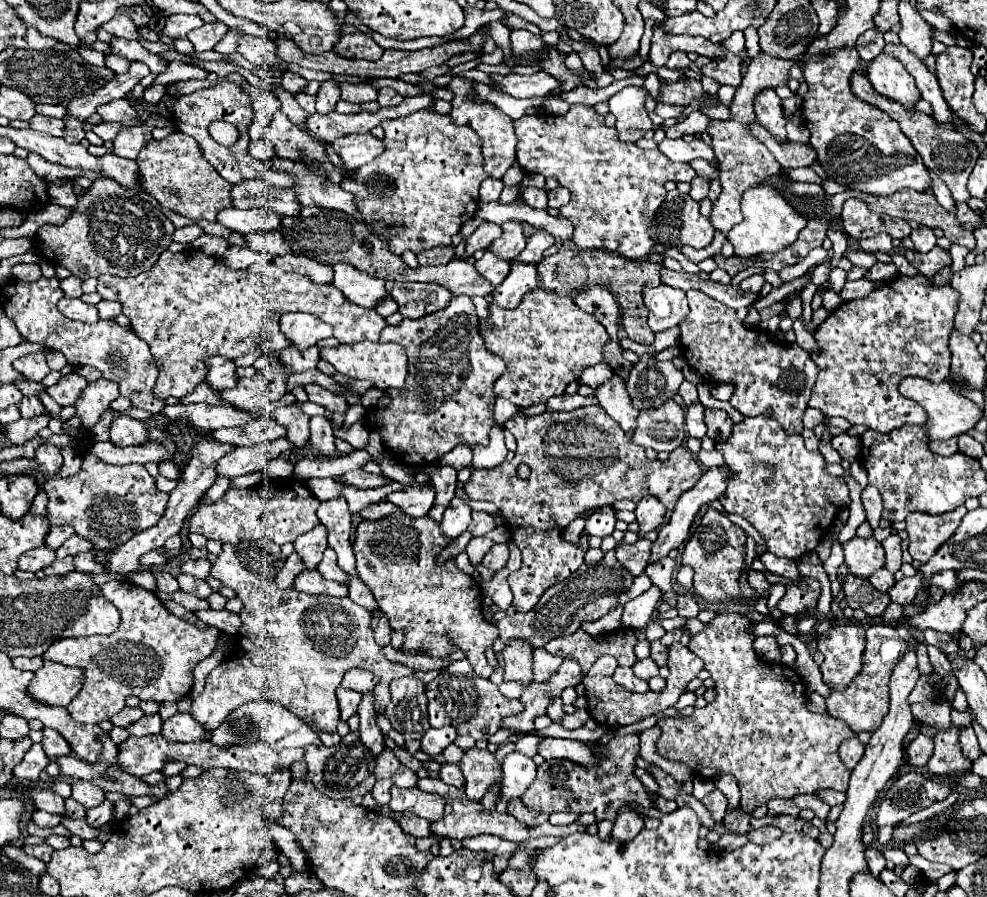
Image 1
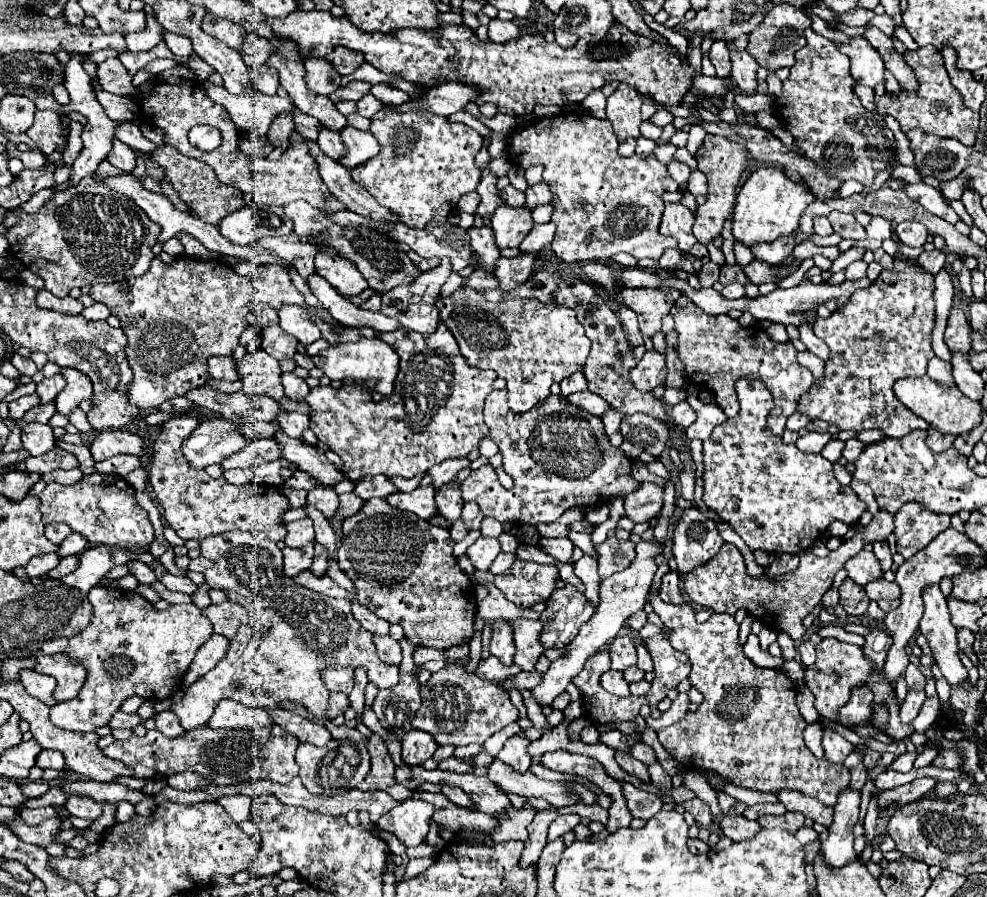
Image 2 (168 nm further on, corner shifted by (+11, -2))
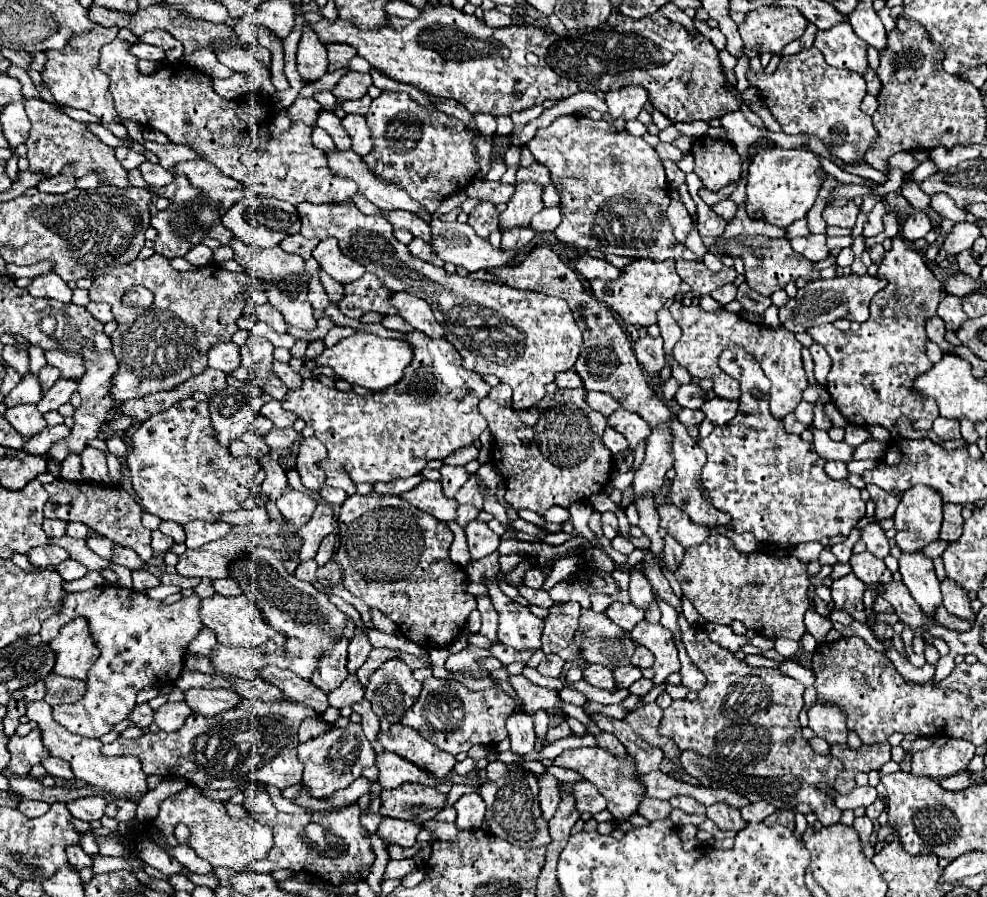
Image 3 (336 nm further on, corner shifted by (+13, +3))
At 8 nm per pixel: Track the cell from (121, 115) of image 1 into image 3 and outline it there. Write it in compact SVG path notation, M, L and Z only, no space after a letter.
M144 141L142 145L158 157L158 161L160 161L160 165L164 169L172 169L178 161L198 159L198 155L190 147L186 147L186 145L174 145L174 143L160 145L160 143L154 143L154 141Z

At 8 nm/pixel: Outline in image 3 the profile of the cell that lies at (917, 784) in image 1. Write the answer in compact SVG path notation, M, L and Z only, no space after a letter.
M968 771L940 779L940 787L946 789L946 791L962 791L962 789L966 789L968 785L970 785L970 773L968 773Z

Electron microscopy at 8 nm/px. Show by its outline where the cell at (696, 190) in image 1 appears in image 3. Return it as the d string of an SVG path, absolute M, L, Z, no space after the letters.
M660 143L660 145L656 147L656 151L658 151L660 159L670 159L670 161L674 161L674 163L678 163L678 161L686 155L686 151L682 151L682 149L678 149L678 147L670 145L670 143Z

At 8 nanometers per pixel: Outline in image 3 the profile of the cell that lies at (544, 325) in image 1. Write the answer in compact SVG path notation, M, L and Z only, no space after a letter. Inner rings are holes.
M352 201L314 205L300 203L298 215L302 221L300 233L308 239L336 237L340 249L350 259L374 273L392 293L406 291L426 299L436 321L444 327L446 339L458 349L464 367L470 371L494 373L512 387L512 407L528 409L546 395L546 385L556 373L574 367L580 349L582 333L576 327L568 303L560 297L550 297L538 291L512 289L494 281L474 281L460 275L448 275L442 267L434 267L410 255L408 247L392 235L392 225L380 215L364 215ZM492 357L508 357L506 363L494 363Z

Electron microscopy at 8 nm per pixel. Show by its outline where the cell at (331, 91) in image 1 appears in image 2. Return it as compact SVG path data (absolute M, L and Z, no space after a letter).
M304 56L304 66L306 66L304 80L308 84L308 90L312 90L314 94L328 96L340 86L340 76L338 72L334 72L334 68L330 68L330 62L326 58Z

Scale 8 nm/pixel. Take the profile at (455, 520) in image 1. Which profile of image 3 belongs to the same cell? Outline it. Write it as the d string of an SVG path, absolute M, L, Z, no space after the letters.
M442 467L440 469L440 483L442 483L442 489L444 489L444 495L446 497L454 497L458 493L458 489L470 479L470 475L464 471L464 467Z

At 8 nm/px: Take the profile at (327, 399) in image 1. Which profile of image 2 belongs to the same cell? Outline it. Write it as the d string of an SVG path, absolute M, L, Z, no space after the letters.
M284 372L282 374L282 386L284 386L286 396L292 398L292 400L302 400L310 392L308 384L302 378L298 378L294 372Z

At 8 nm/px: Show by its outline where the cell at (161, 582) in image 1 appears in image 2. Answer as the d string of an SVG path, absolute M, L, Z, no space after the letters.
M132 560L130 564L128 564L128 572L140 582L140 584L152 584L154 580L156 580L156 576L154 576L154 572L144 564L144 562L140 562L140 560Z

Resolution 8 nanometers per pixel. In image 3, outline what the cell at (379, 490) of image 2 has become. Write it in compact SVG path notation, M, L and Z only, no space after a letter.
M414 475L414 477L408 477L408 479L394 479L394 481L388 481L388 483L374 483L372 489L376 493L392 493L392 495L400 495L404 491L410 491L412 487L416 487L424 477L422 475Z

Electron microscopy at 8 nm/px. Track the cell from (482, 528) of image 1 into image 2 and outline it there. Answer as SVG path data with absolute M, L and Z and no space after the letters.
M466 502L464 504L464 508L462 508L462 520L468 526L468 530L478 530L482 518L484 516L482 516L482 512L480 512L480 508L478 508L476 502Z

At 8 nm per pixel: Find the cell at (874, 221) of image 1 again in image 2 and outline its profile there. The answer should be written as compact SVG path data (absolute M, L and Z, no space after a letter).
M832 212L830 214L830 224L834 228L836 234L840 234L842 238L852 238L852 240L862 240L864 236L864 228L856 222L854 214L844 214L844 212Z

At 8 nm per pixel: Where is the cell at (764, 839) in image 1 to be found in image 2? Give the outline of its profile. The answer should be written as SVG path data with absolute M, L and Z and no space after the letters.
M722 816L718 820L718 826L724 836L728 836L734 842L742 842L748 836L754 836L760 830L758 822L750 822L744 816Z

